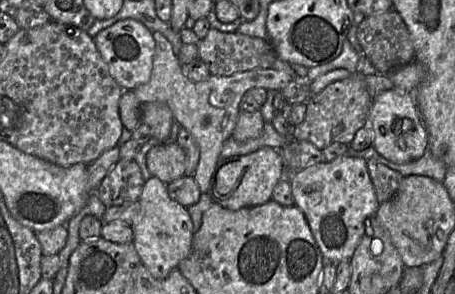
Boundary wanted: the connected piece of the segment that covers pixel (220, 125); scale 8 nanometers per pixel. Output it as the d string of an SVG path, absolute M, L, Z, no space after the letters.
M154 31L155 54L151 78L148 83L133 89L139 102L161 102L168 105L173 113L175 122L185 128L196 140L200 158L193 174L201 193L210 194L210 183L214 171L221 159L221 150L224 142L234 131L243 95L250 89L264 88L266 90L282 90L292 77L284 71L273 68L256 68L238 72L231 76L210 75L204 81L193 82L188 79L182 69L178 57L174 54L168 39L160 32Z

